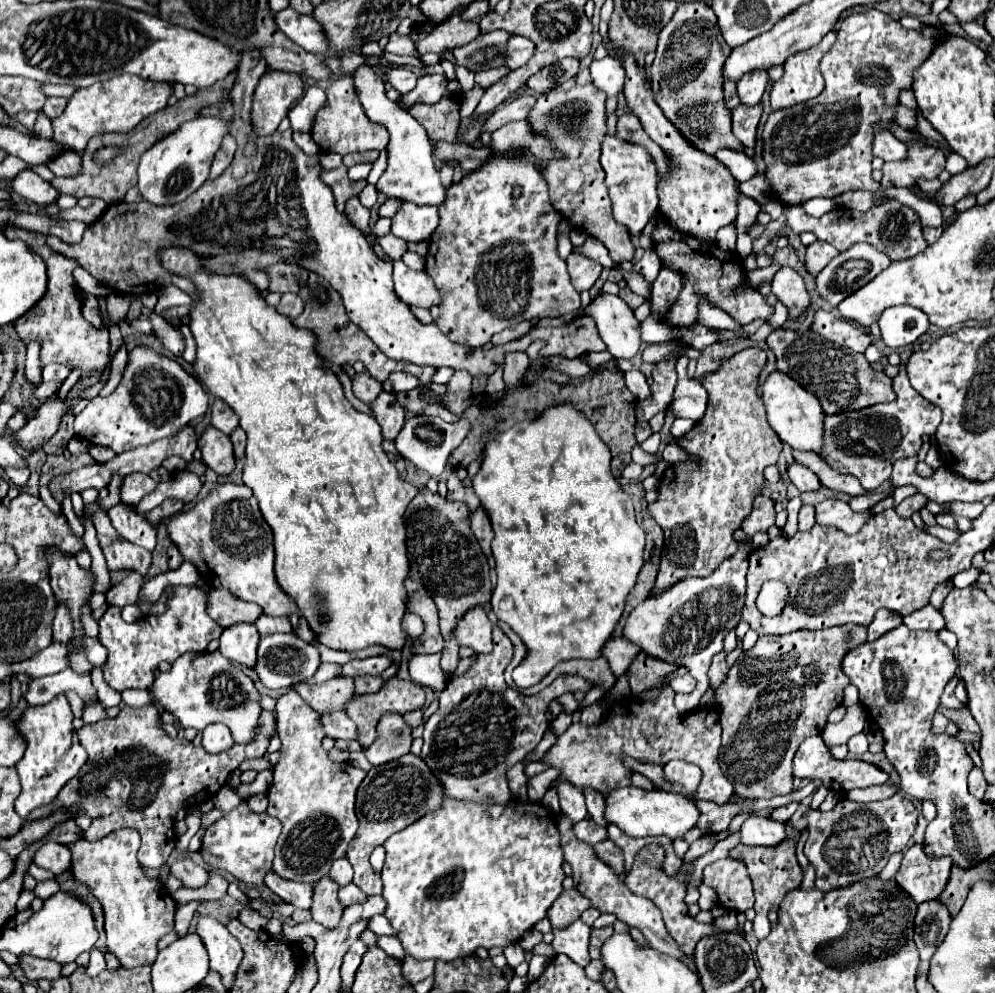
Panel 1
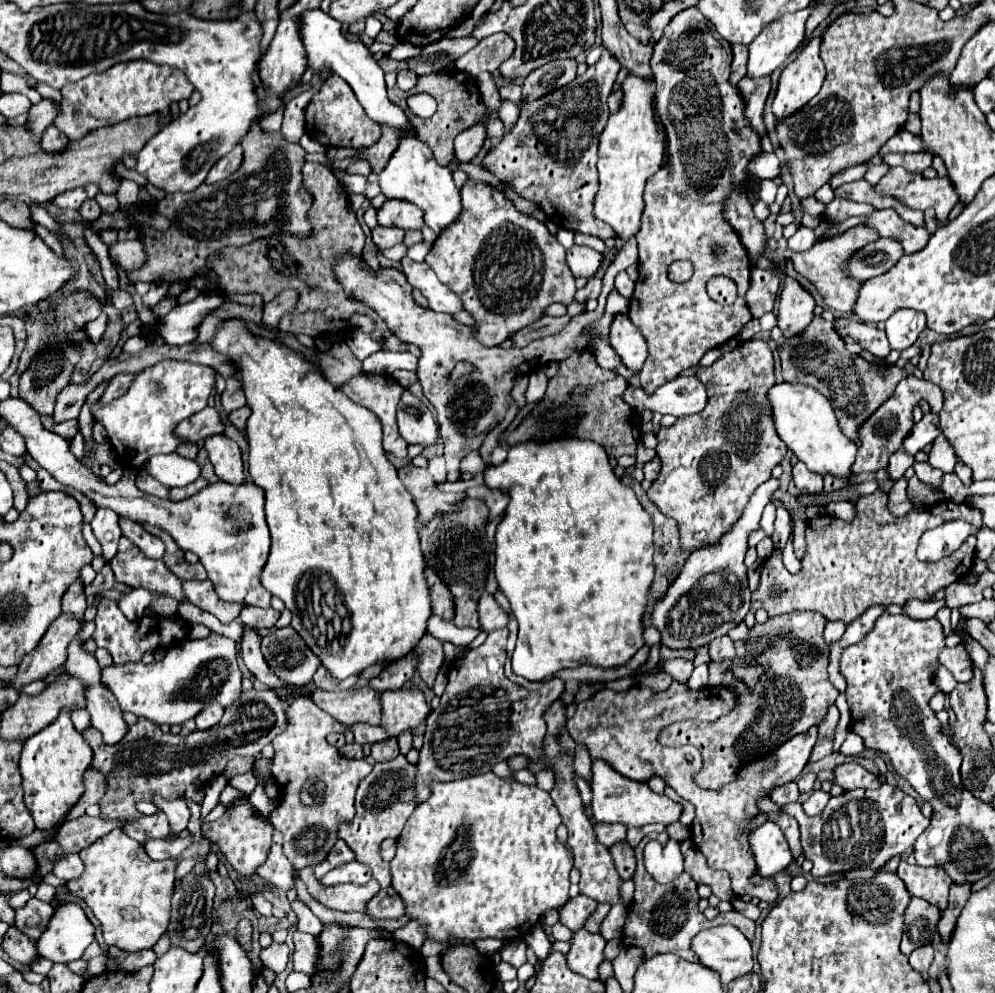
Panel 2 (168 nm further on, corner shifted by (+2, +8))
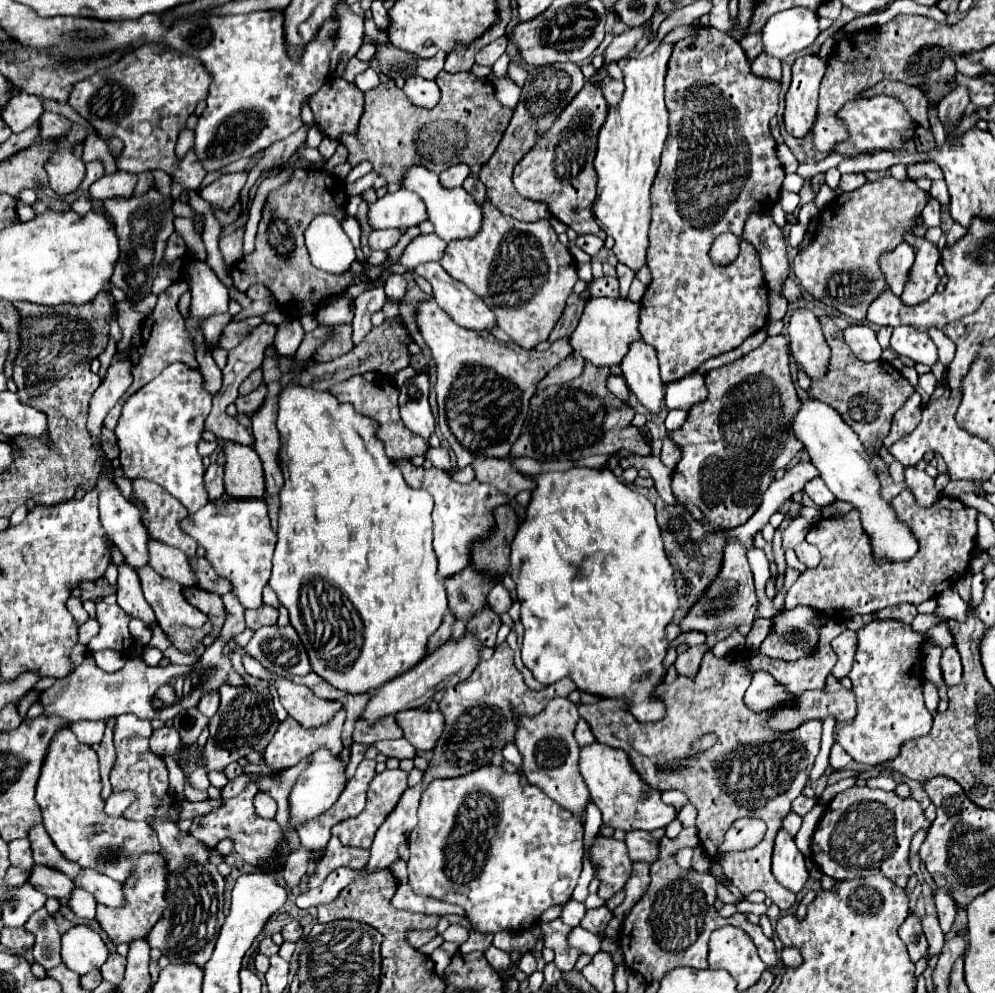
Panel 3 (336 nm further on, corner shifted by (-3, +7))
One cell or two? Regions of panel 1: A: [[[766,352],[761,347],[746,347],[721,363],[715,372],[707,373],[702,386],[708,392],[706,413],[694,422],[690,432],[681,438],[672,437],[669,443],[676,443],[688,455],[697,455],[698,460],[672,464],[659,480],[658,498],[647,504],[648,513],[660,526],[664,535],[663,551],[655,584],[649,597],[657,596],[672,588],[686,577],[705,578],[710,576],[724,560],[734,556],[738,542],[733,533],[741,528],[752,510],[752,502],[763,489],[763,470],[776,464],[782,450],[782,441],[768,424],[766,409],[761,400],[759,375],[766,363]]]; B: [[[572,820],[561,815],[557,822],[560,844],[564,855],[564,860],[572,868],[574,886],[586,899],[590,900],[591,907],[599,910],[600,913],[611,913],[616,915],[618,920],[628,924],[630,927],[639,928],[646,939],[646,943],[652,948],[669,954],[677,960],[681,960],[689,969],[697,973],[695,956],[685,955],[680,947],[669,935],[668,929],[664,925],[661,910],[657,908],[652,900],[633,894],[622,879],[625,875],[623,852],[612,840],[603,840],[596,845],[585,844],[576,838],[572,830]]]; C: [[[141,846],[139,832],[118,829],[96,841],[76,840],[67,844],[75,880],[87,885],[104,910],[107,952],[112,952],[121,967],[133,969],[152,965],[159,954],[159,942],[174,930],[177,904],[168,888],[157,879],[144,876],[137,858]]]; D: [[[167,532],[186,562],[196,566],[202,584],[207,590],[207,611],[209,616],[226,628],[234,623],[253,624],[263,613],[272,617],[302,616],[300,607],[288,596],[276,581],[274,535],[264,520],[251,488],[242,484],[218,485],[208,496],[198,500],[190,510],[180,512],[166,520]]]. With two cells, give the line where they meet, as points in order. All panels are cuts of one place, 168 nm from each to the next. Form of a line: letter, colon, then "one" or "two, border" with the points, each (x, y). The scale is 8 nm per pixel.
A: one
B: two, border (593, 845), (593, 851), (616, 874), (621, 876)
C: one
D: two, border (208, 588), (226, 588), (238, 598), (256, 603), (263, 612)

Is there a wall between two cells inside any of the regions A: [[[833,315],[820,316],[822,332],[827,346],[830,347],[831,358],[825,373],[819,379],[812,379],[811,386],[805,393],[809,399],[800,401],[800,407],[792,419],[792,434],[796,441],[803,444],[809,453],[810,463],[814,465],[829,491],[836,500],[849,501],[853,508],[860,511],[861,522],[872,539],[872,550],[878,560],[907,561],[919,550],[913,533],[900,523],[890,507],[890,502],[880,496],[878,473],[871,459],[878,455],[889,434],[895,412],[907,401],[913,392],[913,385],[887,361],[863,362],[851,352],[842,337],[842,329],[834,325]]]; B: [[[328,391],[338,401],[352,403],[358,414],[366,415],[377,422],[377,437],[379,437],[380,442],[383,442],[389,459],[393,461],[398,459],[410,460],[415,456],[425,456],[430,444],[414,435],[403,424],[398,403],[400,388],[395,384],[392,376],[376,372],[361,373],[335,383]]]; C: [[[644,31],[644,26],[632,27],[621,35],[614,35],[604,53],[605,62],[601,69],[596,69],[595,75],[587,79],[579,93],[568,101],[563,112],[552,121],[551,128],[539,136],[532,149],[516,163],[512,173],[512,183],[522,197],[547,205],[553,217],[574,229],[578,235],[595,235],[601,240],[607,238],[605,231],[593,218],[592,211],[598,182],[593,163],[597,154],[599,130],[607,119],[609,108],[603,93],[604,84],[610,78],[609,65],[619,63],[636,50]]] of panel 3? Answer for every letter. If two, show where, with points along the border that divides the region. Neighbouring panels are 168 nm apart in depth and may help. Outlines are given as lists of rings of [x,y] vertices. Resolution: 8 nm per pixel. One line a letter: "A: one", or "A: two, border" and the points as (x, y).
A: two, border (809, 398), (813, 397), (826, 402), (855, 433), (862, 447), (871, 458)
B: one
C: one

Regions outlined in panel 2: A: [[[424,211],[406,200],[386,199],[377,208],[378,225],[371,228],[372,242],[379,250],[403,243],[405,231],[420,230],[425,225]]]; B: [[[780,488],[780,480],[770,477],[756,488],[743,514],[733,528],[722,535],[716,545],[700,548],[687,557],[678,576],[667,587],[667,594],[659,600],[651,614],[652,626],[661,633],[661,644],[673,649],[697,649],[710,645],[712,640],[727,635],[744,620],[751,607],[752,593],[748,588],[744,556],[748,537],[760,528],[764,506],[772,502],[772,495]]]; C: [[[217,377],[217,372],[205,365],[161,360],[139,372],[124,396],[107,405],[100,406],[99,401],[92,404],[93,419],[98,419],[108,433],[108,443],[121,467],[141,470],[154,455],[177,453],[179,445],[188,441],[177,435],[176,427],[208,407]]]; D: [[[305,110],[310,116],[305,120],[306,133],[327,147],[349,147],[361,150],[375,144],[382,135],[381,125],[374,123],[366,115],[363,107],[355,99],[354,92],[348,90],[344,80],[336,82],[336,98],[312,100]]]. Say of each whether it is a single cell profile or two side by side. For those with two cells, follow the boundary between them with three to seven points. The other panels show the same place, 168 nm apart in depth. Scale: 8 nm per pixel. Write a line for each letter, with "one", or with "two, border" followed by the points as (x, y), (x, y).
A: two, border (378, 225), (395, 226), (405, 230)
B: one
C: one
D: one

